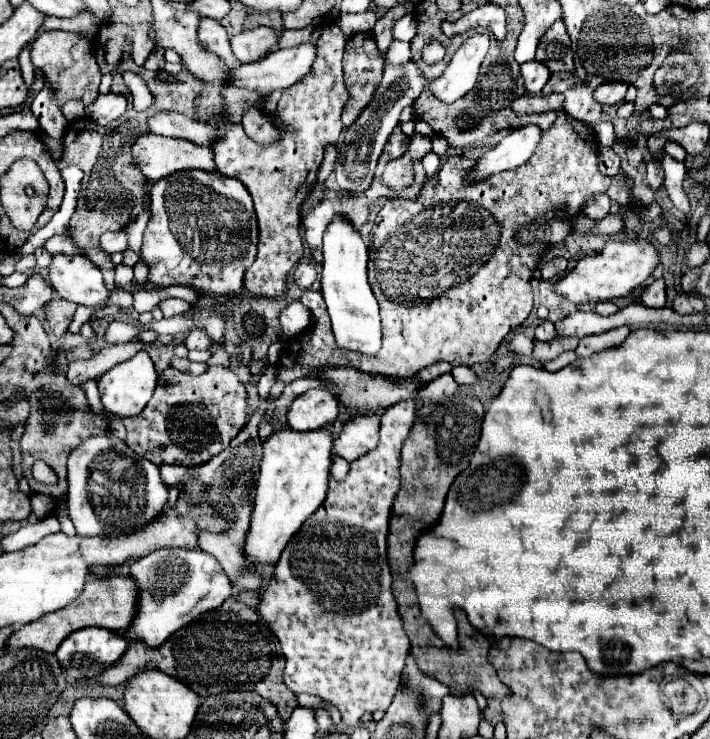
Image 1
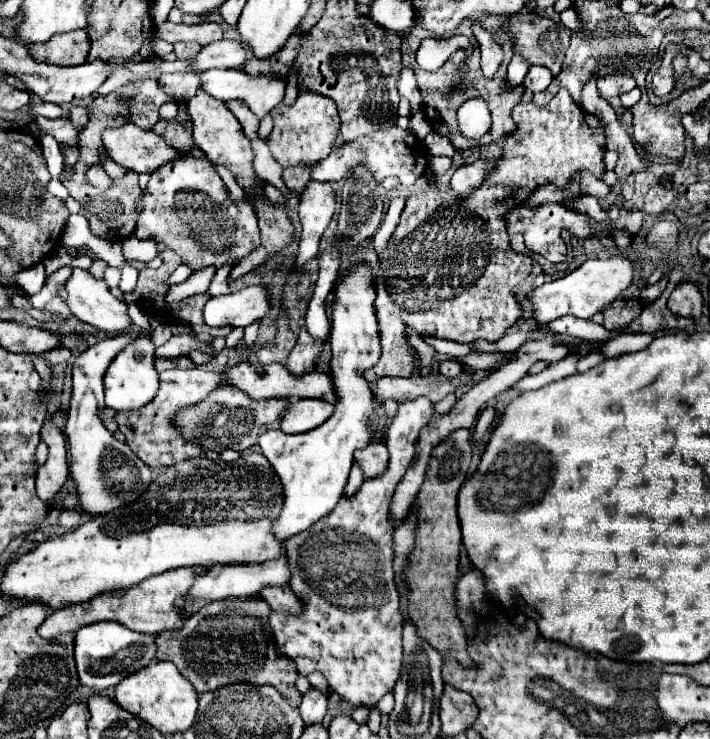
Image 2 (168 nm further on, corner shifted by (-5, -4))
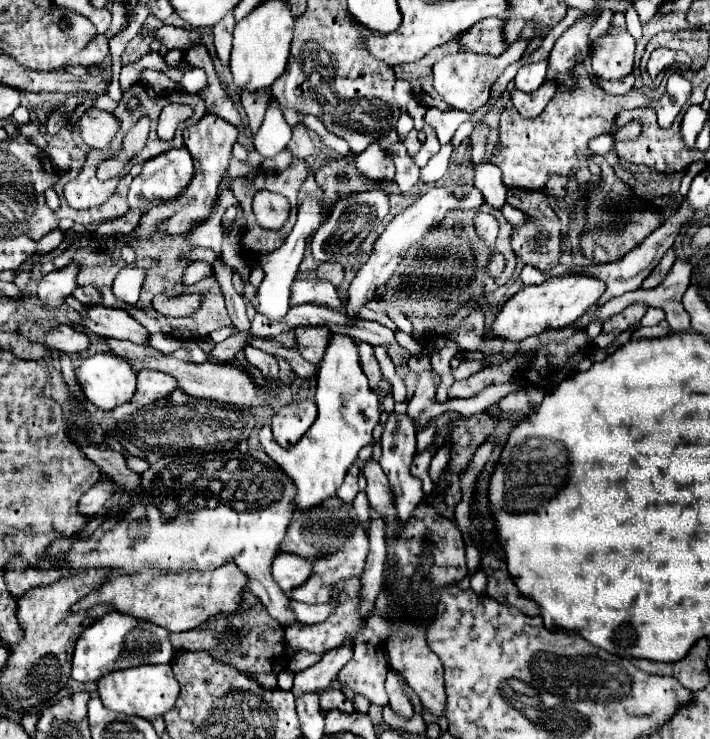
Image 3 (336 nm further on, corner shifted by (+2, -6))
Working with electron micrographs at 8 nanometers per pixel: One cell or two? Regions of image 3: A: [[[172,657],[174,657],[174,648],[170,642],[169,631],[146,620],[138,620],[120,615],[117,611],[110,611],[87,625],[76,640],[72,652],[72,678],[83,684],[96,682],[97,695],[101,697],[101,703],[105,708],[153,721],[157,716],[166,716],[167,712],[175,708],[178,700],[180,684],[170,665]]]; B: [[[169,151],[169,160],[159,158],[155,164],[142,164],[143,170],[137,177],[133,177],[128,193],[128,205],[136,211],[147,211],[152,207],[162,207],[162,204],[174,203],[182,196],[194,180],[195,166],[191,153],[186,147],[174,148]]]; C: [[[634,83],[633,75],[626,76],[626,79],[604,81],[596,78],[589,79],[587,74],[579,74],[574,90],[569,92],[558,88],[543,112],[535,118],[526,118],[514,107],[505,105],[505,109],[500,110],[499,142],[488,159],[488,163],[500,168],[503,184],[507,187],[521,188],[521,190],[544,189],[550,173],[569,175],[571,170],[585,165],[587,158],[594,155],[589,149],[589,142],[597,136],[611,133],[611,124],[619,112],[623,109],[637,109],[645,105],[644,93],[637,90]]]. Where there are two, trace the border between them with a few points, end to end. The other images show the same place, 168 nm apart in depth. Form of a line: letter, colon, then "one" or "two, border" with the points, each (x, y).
A: two, border (169, 664), (159, 663), (126, 667), (123, 670), (112, 671), (101, 678), (98, 683)
B: one
C: two, border (593, 78), (605, 91), (615, 95), (625, 95), (633, 86)

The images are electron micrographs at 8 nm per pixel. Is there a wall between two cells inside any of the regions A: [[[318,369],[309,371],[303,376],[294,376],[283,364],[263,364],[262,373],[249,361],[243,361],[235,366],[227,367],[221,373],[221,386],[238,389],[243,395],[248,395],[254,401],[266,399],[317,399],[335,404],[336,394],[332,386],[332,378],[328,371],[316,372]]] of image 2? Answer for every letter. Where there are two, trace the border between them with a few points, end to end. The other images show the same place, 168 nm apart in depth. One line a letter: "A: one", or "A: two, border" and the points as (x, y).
A: one

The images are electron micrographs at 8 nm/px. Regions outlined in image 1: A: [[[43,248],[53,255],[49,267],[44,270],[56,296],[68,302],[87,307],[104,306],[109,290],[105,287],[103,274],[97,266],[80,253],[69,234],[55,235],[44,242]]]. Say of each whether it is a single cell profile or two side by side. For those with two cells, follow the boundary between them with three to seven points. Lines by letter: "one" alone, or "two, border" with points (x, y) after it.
A: two, border (80, 254), (58, 252), (53, 255)

